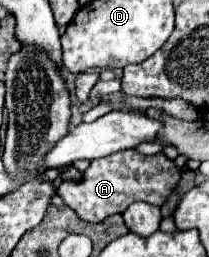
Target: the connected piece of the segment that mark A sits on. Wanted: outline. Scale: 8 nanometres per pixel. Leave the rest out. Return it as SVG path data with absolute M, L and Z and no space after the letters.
M121 150L111 156L103 156L99 160L91 160L91 166L83 172L81 182L61 182L57 194L63 202L79 214L85 222L101 222L111 214L123 214L133 202L149 202L161 206L171 190L177 186L181 170L173 166L165 154L143 156L135 150Z

